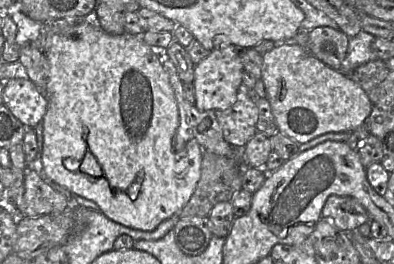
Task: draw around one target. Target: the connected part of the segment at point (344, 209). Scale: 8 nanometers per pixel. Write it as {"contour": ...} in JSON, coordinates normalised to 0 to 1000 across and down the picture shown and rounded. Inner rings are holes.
{"contour":[[[888,742],[832,746],[815,814],[871,875],[904,867],[942,830],[921,777]]]}

